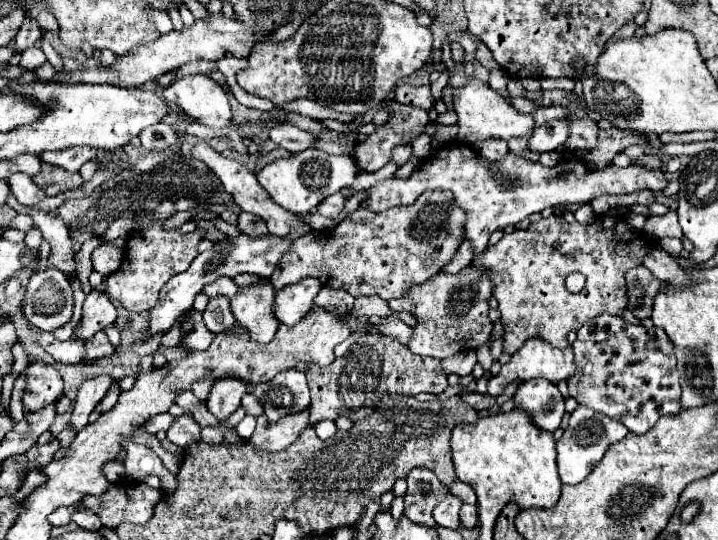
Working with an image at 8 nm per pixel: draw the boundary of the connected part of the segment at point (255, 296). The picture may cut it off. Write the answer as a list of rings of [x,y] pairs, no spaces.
[[[259,282],[251,288],[241,288],[239,296],[231,300],[235,322],[249,334],[253,342],[269,344],[277,332],[277,318],[273,314],[275,290],[269,282]]]

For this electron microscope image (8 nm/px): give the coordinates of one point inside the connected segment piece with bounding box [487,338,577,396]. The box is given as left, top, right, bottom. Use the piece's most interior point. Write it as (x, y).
(536, 359)

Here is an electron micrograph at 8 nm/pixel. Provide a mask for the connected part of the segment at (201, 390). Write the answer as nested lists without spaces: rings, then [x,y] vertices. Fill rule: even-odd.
[[[205,378],[205,380],[197,382],[197,384],[193,384],[193,394],[195,394],[199,400],[207,400],[209,390],[211,390],[211,384],[213,384],[211,378]]]

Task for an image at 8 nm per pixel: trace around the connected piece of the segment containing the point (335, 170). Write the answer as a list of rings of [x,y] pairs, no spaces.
[[[317,148],[303,150],[293,158],[279,158],[275,162],[267,164],[257,174],[261,186],[271,194],[271,198],[285,210],[291,210],[297,214],[309,214],[327,196],[339,192],[341,188],[351,186],[355,176],[357,176],[357,168],[353,166],[351,156],[333,156],[333,154],[327,154]]]

